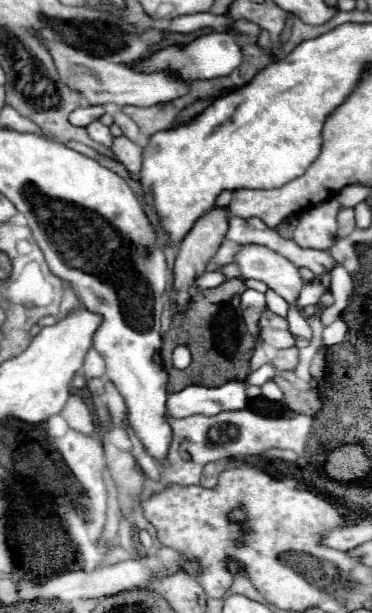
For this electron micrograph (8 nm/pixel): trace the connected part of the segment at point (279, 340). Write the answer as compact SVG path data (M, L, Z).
M265 311L261 317L261 339L275 349L287 349L295 345L295 337L291 335L287 321L271 311Z

